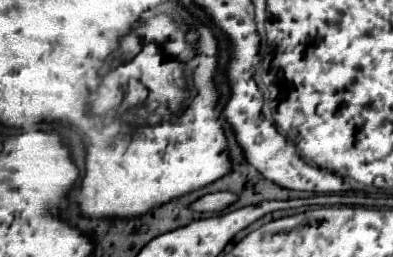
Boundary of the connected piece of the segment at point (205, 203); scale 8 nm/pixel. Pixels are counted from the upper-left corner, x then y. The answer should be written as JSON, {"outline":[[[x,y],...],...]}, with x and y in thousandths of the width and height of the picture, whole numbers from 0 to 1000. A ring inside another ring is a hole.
{"outline":[[[550,747],[550,755],[524,755],[524,763],[504,770],[483,802],[483,817],[509,825],[509,833],[519,833],[519,825],[560,825],[560,817],[580,809],[590,786],[601,786],[601,755],[590,755],[590,747]]]}

